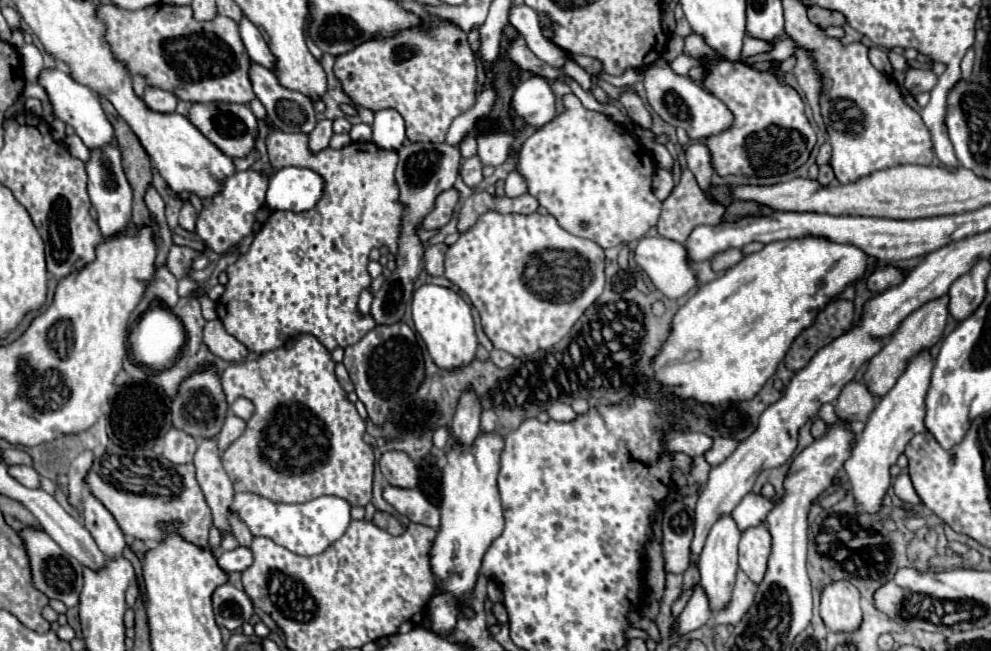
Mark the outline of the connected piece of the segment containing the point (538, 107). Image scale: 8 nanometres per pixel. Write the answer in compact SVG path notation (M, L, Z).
M532 76L522 82L512 96L512 108L522 116L530 126L542 128L556 116L556 94L550 88L550 82L542 76Z

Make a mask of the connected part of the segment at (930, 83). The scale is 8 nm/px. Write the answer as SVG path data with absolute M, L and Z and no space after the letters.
M908 68L906 70L906 80L904 80L904 88L910 94L920 94L920 92L930 92L938 82L938 76L932 70L924 70L924 68Z

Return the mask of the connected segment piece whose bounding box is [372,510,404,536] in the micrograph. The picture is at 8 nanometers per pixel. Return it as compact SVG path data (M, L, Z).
M376 510L376 514L374 514L374 520L372 520L376 526L380 526L380 528L384 528L386 532L390 532L390 534L402 534L404 532L404 528L402 528L402 524L400 524L400 520L396 518L396 516L392 516L392 514L388 514L388 512L378 512Z

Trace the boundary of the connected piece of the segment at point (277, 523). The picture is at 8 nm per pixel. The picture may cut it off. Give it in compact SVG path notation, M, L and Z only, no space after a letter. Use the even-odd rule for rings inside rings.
M244 492L234 494L230 510L238 514L238 518L248 526L248 530L254 536L266 536L276 544L288 548L290 552L302 556L322 554L346 532L350 524L350 504L346 504L346 500L336 496L320 496L304 504L284 504L284 502L272 502L260 494Z

